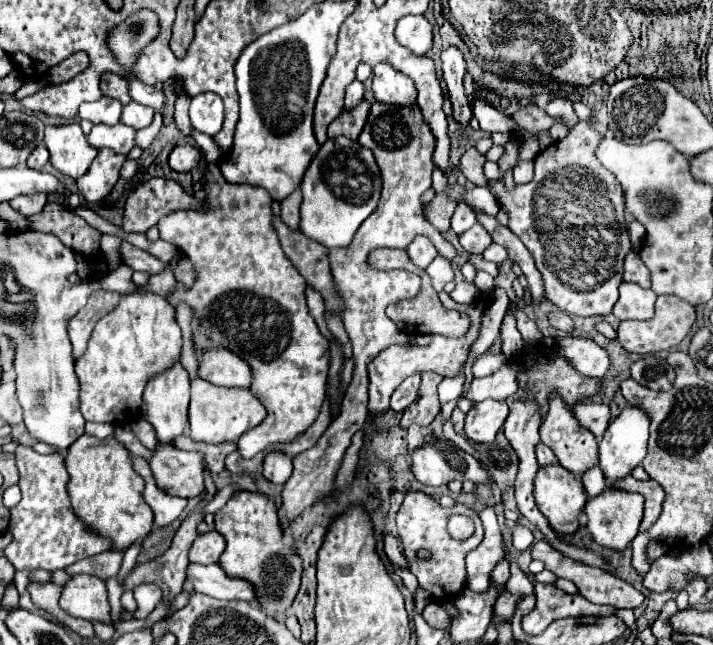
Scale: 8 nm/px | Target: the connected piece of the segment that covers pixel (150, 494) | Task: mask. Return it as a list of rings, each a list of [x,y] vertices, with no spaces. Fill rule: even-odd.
[[[130,454],[130,458],[132,458],[132,466],[136,468],[136,472],[144,478],[144,492],[142,492],[142,496],[144,496],[146,504],[154,512],[154,524],[156,526],[168,526],[170,522],[174,522],[184,512],[188,500],[178,498],[178,496],[170,496],[170,494],[166,494],[164,490],[160,490],[156,486],[146,458],[134,456],[134,454]]]

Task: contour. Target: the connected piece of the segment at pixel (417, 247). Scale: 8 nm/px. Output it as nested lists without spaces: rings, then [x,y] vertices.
[[[416,236],[408,246],[408,254],[410,254],[412,262],[420,268],[426,268],[438,256],[432,240],[426,236]]]

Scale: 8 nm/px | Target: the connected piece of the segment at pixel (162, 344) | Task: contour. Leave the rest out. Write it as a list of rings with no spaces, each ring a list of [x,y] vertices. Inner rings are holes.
[[[136,286],[134,292],[124,294],[120,304],[104,316],[88,342],[84,356],[75,361],[75,373],[80,382],[80,412],[88,422],[108,422],[124,425],[135,420],[142,404],[144,386],[150,376],[170,368],[180,360],[182,334],[176,322],[176,310],[158,294],[148,292],[146,286]]]

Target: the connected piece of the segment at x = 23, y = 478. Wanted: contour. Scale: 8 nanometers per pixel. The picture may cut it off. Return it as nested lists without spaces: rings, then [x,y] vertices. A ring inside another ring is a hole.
[[[18,444],[15,452],[16,465],[19,471],[18,486],[22,493],[22,500],[10,514],[10,532],[12,542],[4,550],[4,556],[16,570],[60,570],[76,560],[86,556],[110,550],[108,540],[88,532],[80,520],[76,520],[68,492],[68,472],[64,466],[62,454],[38,454],[32,446]]]

